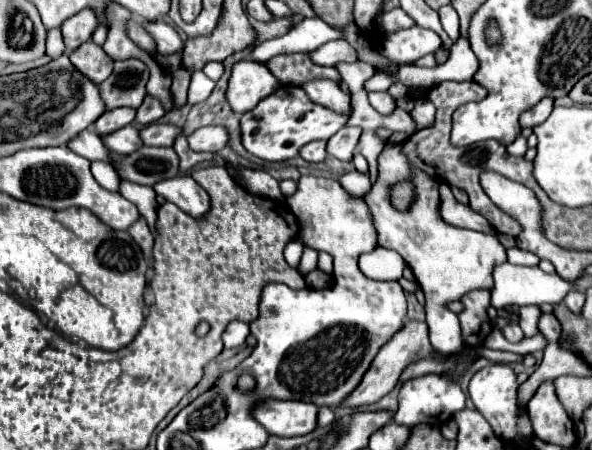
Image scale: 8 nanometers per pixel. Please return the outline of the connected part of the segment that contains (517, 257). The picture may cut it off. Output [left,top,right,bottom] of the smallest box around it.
[507,247,539,267]

